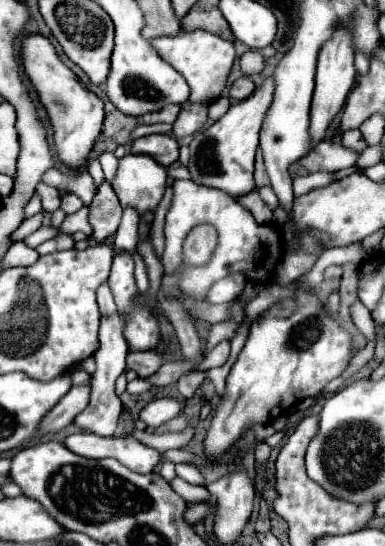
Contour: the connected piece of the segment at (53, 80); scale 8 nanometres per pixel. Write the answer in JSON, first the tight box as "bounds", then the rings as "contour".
{"bounds":[23,36,103,168],"contour":[[[27,36],[23,40],[23,66],[25,72],[39,92],[41,104],[47,108],[49,120],[53,124],[53,140],[59,154],[59,160],[71,168],[81,168],[87,162],[89,152],[93,150],[95,140],[101,134],[103,126],[103,102],[87,86],[81,86],[77,74],[73,74],[55,52],[53,44],[45,36]]]}

